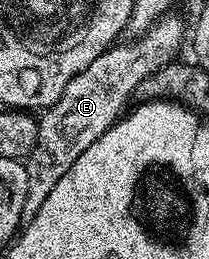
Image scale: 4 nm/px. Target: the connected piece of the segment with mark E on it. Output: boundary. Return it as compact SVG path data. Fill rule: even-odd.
M163 16L150 27L139 33L135 42L119 41L84 72L80 72L64 88L60 100L56 104L45 107L38 118L38 135L36 148L24 159L28 172L28 196L24 196L23 223L30 222L36 212L40 212L40 204L48 200L48 192L62 182L64 172L80 160L80 156L99 136L118 121L123 113L126 101L135 95L138 85L152 72L164 68L179 57L178 49L184 46L188 38L188 30L174 19L174 16Z

